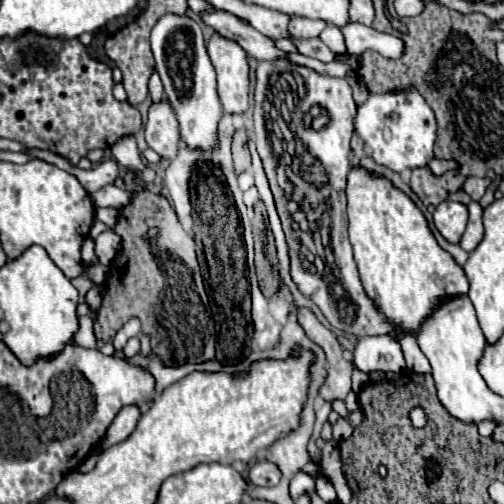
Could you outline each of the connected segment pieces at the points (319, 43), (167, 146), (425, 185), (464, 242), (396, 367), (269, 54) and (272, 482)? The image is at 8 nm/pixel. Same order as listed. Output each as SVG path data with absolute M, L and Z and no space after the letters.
M310 39L310 41L294 41L294 45L298 47L298 51L302 55L308 55L308 57L314 57L318 61L324 61L324 63L330 63L336 55L328 49L328 45L322 41L322 39Z
M162 101L150 107L148 123L144 131L146 131L148 147L154 149L162 159L176 157L180 133L178 133L178 121L168 101Z
M414 169L410 177L410 187L418 195L418 199L428 205L440 205L448 193L454 193L462 187L464 177L458 171L448 171L442 177L434 177L430 169Z
M472 201L472 205L468 207L470 209L470 219L468 219L468 227L460 239L460 247L464 251L474 251L476 245L482 241L484 237L484 223L482 223L482 207L480 203Z
M390 335L360 339L358 349L354 349L354 363L364 373L402 373L406 369L400 343Z
M206 11L200 13L200 19L204 25L212 27L218 35L238 43L248 55L256 57L258 61L262 59L274 59L274 57L284 57L280 49L274 47L274 41L270 37L264 37L258 33L254 27L242 23L236 15L226 13L226 11Z
M260 461L248 469L248 481L258 487L276 487L280 481L280 471L270 461Z

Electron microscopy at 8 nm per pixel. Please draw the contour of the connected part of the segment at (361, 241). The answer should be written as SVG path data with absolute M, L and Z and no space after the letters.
M360 167L350 169L346 197L350 219L350 243L354 247L354 259L358 265L364 291L394 329L416 337L422 323L436 311L440 301L468 295L466 275L462 273L462 267L456 265L454 259L436 243L422 211L402 191L394 189L390 181L382 177L372 177Z

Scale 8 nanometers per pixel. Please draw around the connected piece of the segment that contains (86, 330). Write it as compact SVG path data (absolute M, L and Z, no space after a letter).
M90 315L80 317L80 329L78 329L78 337L74 337L76 345L84 347L84 349L96 349L96 335L94 335L94 319Z

